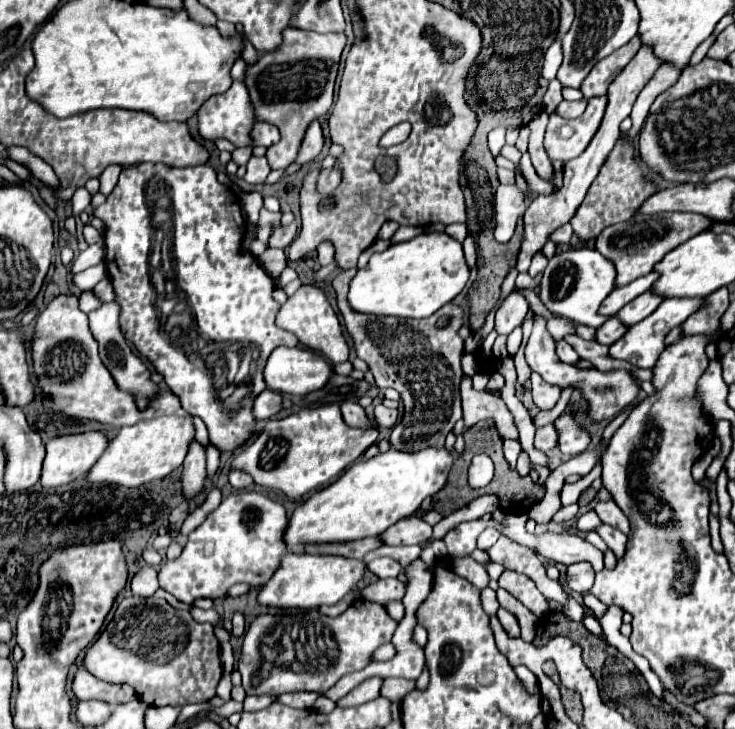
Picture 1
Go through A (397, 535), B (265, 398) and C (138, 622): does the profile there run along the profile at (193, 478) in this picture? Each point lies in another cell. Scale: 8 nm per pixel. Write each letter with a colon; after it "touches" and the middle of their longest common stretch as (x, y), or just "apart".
A: apart
B: apart
C: apart

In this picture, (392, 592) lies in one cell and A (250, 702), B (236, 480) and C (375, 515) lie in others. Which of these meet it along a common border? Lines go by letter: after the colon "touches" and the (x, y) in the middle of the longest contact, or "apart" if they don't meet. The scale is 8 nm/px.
A: apart
B: apart
C: apart

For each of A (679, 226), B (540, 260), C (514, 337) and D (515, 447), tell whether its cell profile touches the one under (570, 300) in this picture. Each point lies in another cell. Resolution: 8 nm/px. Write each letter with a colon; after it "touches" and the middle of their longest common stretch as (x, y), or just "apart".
A: touches (611, 264)
B: touches (545, 267)
C: apart
D: apart

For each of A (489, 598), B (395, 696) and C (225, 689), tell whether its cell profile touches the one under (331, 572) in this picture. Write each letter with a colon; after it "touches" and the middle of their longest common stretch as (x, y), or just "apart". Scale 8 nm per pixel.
A: apart
B: apart
C: apart

